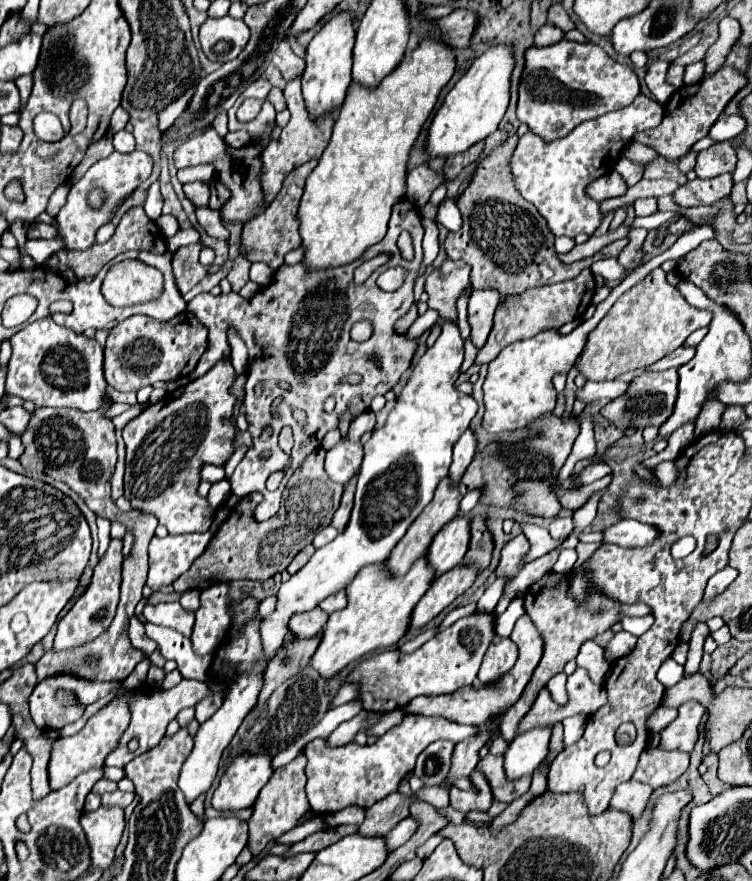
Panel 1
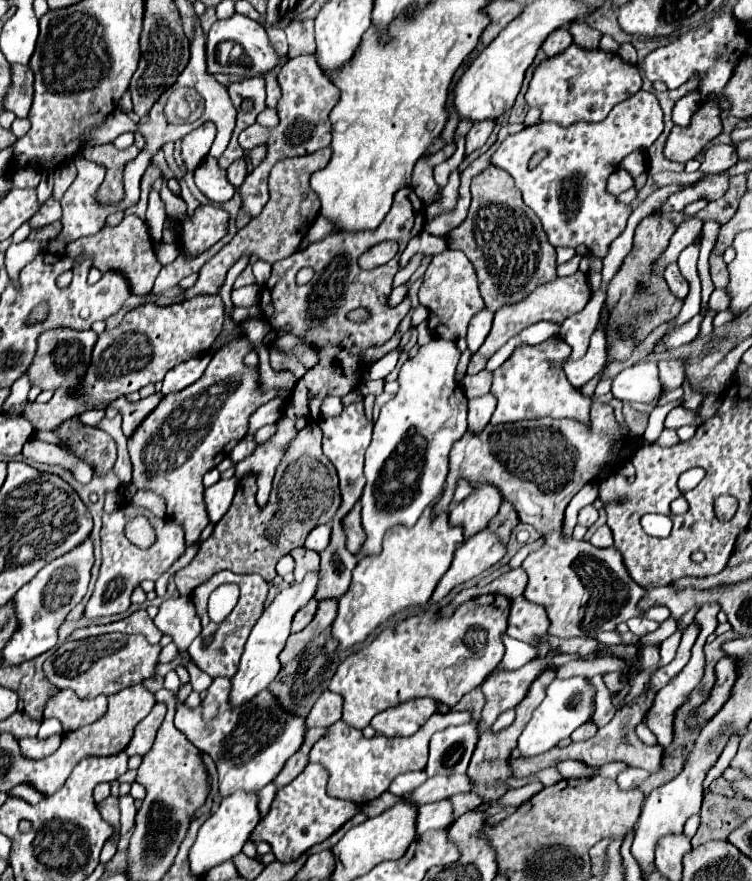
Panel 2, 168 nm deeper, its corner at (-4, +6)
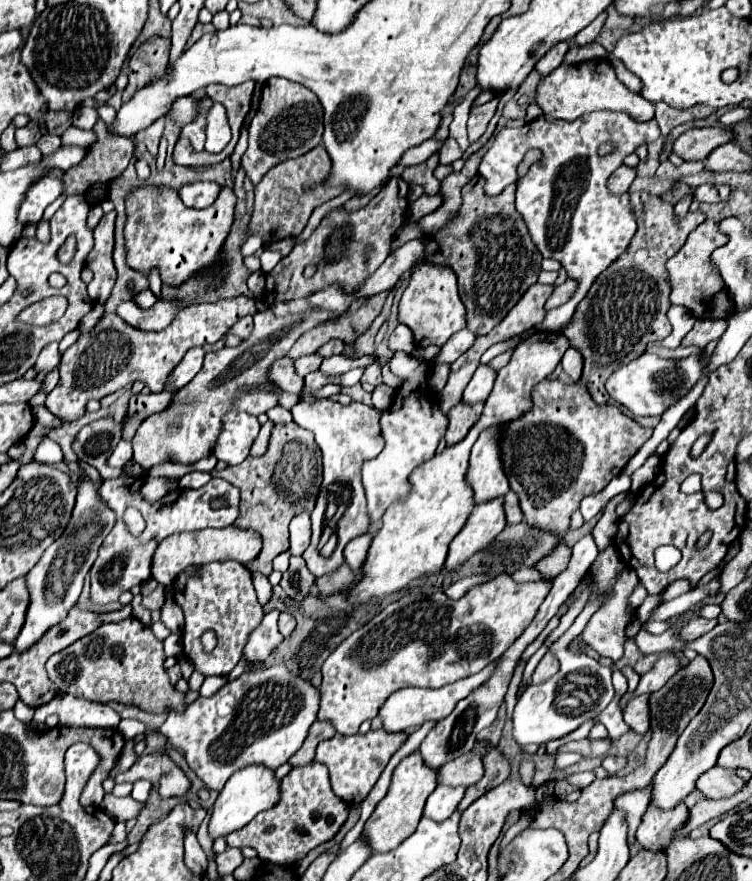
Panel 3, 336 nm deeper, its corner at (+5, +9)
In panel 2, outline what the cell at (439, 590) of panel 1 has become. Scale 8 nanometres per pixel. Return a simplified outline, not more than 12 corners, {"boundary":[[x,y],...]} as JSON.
{"boundary":[[488,528],[466,538],[432,600],[500,562],[506,544]]}

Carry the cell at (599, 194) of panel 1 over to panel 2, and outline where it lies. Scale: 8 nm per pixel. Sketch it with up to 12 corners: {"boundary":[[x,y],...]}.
{"boundary":[[622,168],[608,178],[608,192],[614,196],[634,186]]}

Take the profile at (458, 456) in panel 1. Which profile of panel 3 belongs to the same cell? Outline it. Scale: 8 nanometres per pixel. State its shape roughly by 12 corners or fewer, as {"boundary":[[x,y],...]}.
{"boundary":[[479,365],[463,391],[467,405],[483,403],[495,383],[495,371]]}

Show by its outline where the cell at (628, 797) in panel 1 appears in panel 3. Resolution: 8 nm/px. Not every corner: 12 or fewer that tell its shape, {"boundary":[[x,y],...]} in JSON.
{"boundary":[[607,755],[601,767],[617,775],[627,765],[625,757]]}

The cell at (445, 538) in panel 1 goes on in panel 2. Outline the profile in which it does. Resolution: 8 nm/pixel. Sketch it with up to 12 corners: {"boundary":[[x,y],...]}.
{"boundary":[[476,484],[452,506],[450,522],[464,538],[488,526],[504,498]]}

